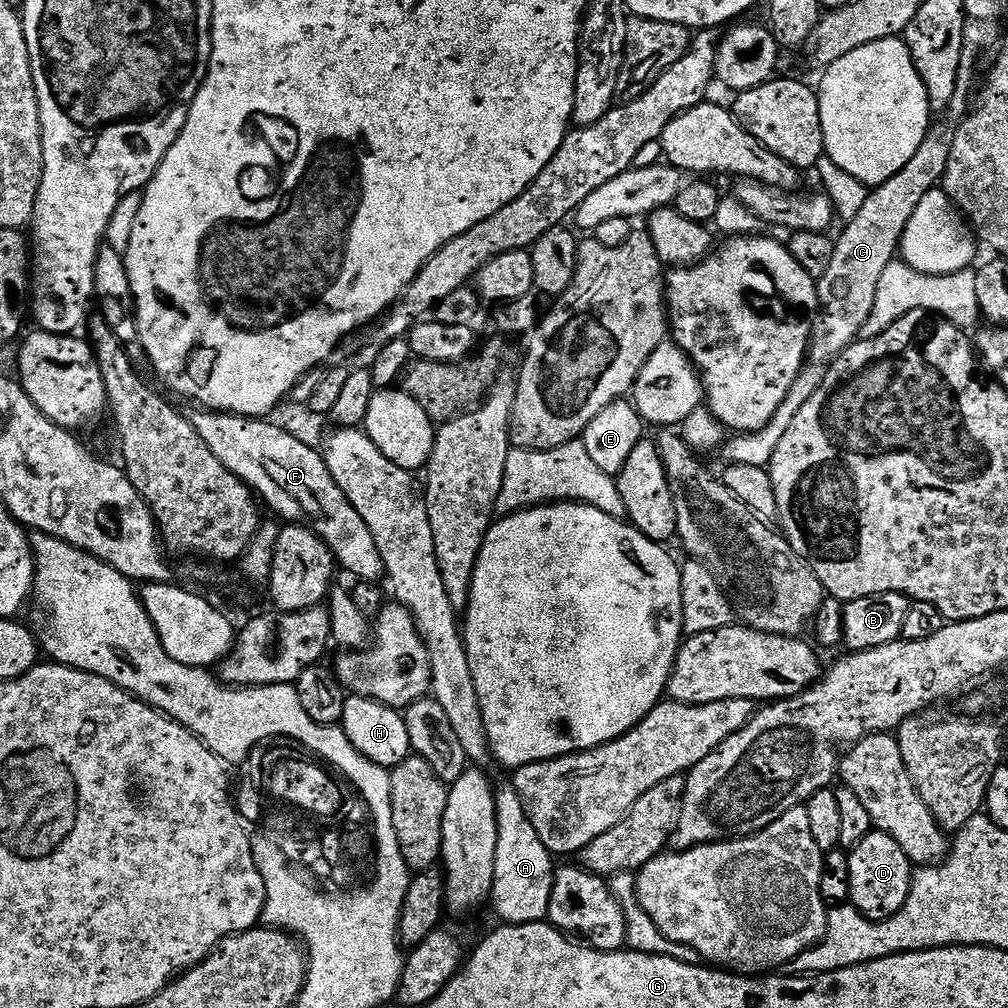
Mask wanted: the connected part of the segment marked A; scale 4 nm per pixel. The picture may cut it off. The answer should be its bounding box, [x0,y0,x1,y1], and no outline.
[490,786,554,925]

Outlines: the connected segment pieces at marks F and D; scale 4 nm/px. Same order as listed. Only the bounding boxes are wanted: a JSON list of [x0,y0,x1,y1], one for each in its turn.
[[190,410,385,582],[847,830,914,920]]

